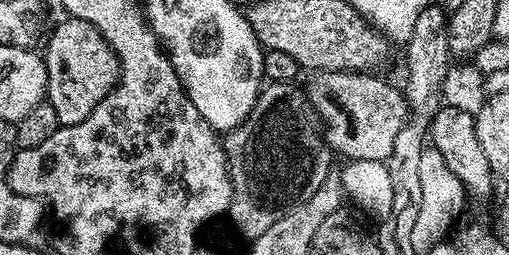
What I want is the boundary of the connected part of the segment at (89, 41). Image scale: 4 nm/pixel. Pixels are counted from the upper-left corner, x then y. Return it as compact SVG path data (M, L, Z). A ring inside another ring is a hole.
M63 18L46 37L47 52L42 53L47 71L46 103L57 110L60 126L73 126L85 122L97 105L115 89L119 80L119 59L103 41L103 36L89 22Z

